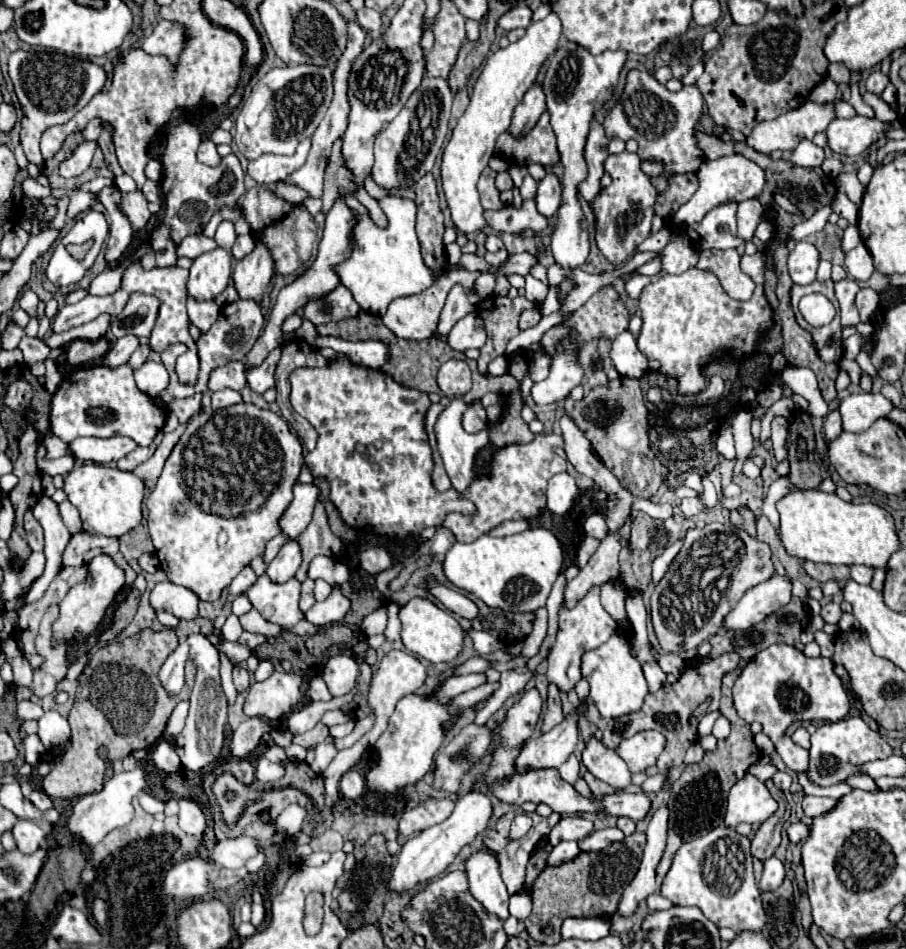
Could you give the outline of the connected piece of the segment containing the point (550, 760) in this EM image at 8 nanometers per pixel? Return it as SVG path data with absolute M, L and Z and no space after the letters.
M582 703L578 711L570 713L552 731L536 739L528 739L520 749L518 757L514 759L514 771L524 775L528 771L558 769L576 747L576 739L578 739L576 721L584 713L584 709L586 709L586 703Z

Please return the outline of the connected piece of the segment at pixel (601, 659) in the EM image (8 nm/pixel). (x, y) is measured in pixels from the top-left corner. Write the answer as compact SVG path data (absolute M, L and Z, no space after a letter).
M612 635L608 643L582 655L582 677L590 683L590 699L598 707L600 715L610 719L638 711L648 693L642 667L630 653L630 645L622 635Z

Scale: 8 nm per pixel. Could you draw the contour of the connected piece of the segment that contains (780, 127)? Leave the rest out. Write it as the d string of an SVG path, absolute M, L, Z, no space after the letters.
M806 101L802 107L792 109L772 121L764 121L760 125L754 127L754 131L746 137L746 145L764 153L764 155L772 155L774 151L782 151L782 153L790 153L792 147L796 147L798 141L802 139L812 139L816 133L826 131L828 123L834 119L834 105L814 105L810 101Z

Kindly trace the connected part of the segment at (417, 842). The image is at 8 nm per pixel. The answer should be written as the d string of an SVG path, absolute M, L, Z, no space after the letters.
M474 789L474 791L466 793L466 795L462 795L456 801L456 807L454 807L452 815L446 821L442 821L442 823L414 835L414 837L410 837L402 845L400 853L396 855L396 863L392 865L392 875L388 879L388 889L392 893L404 895L410 889L414 889L416 885L420 885L422 881L440 877L452 865L458 851L464 845L468 845L470 841L474 841L476 835L480 835L488 827L492 811L494 811L494 805L492 805L492 797L490 797L488 791Z

